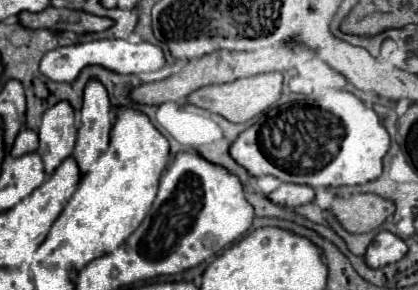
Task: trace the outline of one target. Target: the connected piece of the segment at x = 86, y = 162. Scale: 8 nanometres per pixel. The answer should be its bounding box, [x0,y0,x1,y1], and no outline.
[74,79,112,173]

